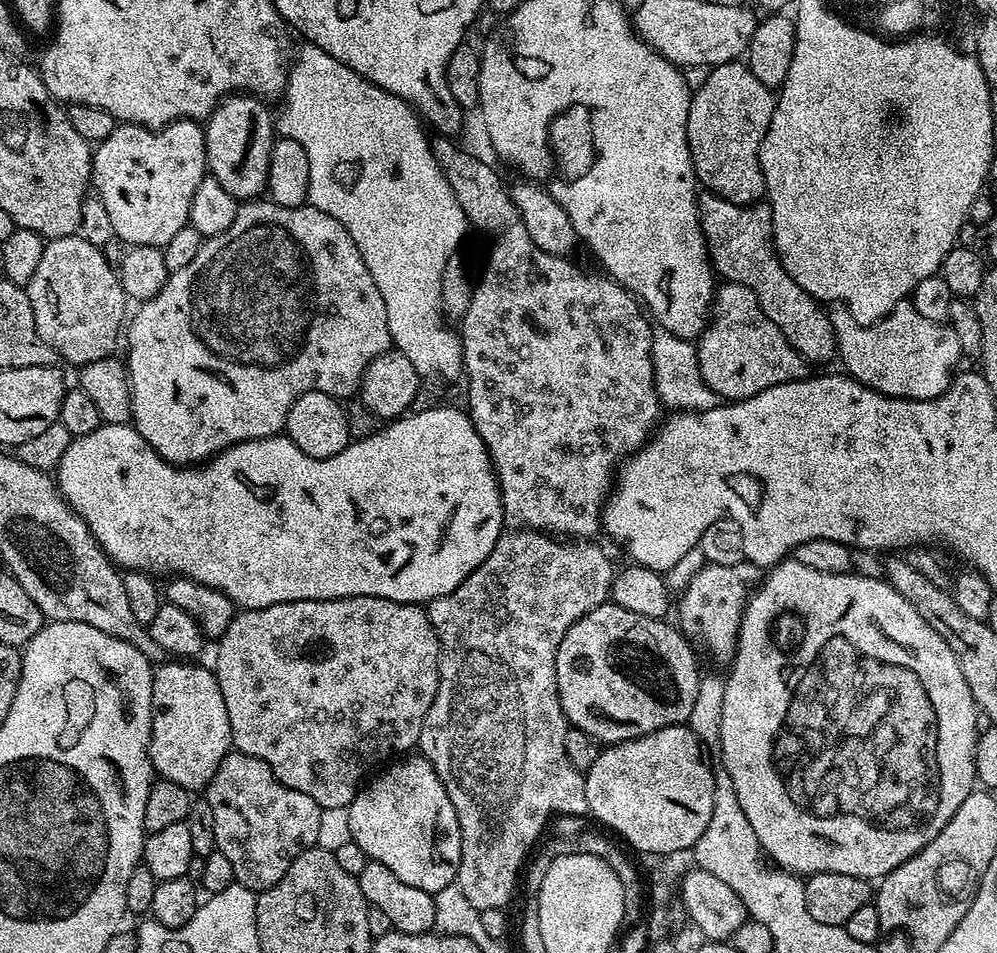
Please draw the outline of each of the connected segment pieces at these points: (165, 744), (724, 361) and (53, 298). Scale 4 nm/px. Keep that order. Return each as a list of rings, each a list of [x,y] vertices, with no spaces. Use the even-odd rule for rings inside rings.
[[[165,662],[152,673],[152,737],[146,746],[147,759],[152,762],[152,771],[161,780],[169,780],[182,786],[191,794],[196,794],[200,788],[207,789],[208,784],[214,778],[222,758],[227,756],[232,748],[232,731],[230,730],[230,714],[226,714],[226,702],[222,698],[222,690],[216,681],[215,671],[211,667],[199,668],[196,662]]]
[[[721,283],[712,298],[710,319],[695,341],[702,378],[721,401],[745,400],[770,386],[810,376],[810,365],[786,342],[786,334],[766,318],[758,298],[746,286]]]
[[[80,234],[48,240],[34,276],[26,285],[38,335],[47,346],[55,350],[57,357],[74,364],[76,368],[107,359],[113,353],[111,351],[125,323],[128,299],[121,286],[119,273],[113,265],[111,268],[102,253],[99,247],[90,244]]]

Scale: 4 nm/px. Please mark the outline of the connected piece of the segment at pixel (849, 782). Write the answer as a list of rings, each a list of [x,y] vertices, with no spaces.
[[[785,558],[761,579],[758,587],[748,597],[748,604],[744,608],[742,622],[740,623],[736,656],[732,659],[732,663],[726,672],[725,694],[722,698],[722,746],[720,747],[718,760],[726,770],[726,774],[730,774],[730,782],[734,782],[734,794],[738,794],[738,803],[741,804],[742,811],[746,813],[750,826],[754,826],[754,834],[758,834],[758,842],[763,853],[777,869],[799,874],[804,878],[819,872],[854,874],[858,878],[872,882],[877,878],[889,876],[895,868],[902,866],[902,862],[914,858],[914,854],[918,854],[931,840],[938,838],[942,826],[946,826],[946,822],[950,822],[950,818],[954,818],[958,806],[962,806],[962,802],[966,802],[968,795],[977,787],[976,738],[978,727],[976,728],[976,716],[978,720],[978,709],[974,698],[970,694],[970,686],[966,686],[966,678],[962,678],[962,669],[958,666],[958,658],[954,658],[954,650],[950,650],[950,646],[946,646],[942,634],[938,634],[938,630],[933,630],[926,623],[926,618],[922,618],[922,614],[918,614],[918,610],[914,610],[914,606],[910,606],[910,602],[906,602],[906,598],[902,598],[902,594],[898,594],[898,590],[890,587],[887,580],[883,578],[875,580],[872,576],[852,575],[851,571],[823,573],[822,570],[814,570],[813,567],[804,566],[802,562],[795,558]]]

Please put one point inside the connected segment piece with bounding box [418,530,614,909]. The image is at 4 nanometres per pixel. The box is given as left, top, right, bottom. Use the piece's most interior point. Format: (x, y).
(496, 733)

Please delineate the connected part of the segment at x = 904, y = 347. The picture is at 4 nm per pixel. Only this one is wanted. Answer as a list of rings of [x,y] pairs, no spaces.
[[[839,302],[831,305],[828,317],[834,326],[838,360],[839,363],[844,363],[843,371],[859,384],[873,388],[884,396],[897,396],[907,400],[938,398],[950,387],[953,376],[957,375],[961,367],[959,366],[962,363],[962,357],[958,346],[958,334],[954,334],[954,330],[948,327],[947,323],[922,318],[911,302],[894,306],[892,313],[881,318],[876,324],[854,322],[850,310],[845,304]]]

